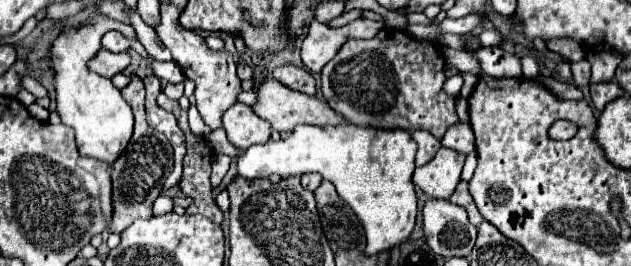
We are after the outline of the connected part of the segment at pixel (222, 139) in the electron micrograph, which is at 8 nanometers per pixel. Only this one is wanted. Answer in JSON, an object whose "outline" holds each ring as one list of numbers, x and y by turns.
{"outline":[[222,128,212,130,212,132,206,136,206,142,212,146,212,150,214,150,214,152,228,154,230,158,234,158,234,156,238,156,238,154,240,154,240,150,238,150,234,144,230,144,230,142,228,142,226,132,224,132]]}

